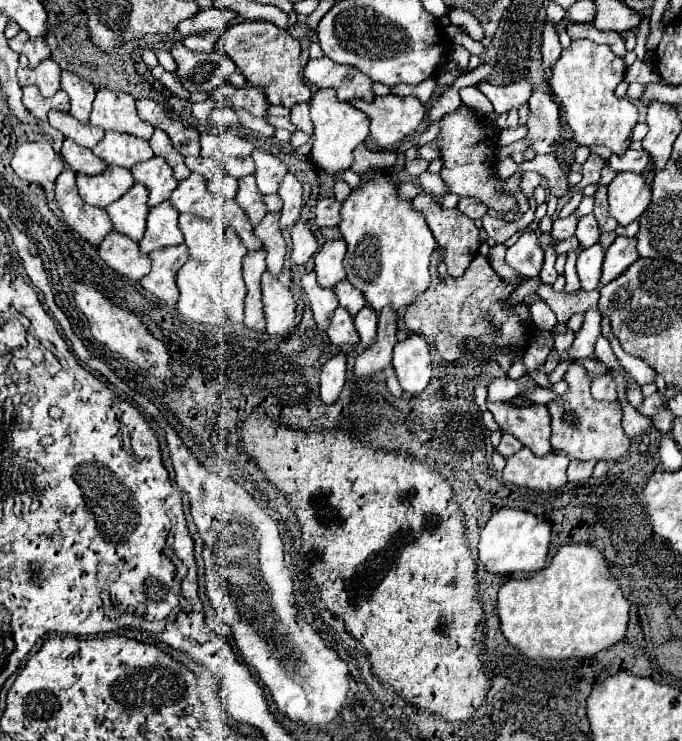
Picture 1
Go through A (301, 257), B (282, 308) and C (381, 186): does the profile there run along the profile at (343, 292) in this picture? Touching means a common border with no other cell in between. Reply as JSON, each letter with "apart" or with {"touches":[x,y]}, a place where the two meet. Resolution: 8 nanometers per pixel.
{"A":"apart","B":"apart","C":{"touches":[357,289]}}

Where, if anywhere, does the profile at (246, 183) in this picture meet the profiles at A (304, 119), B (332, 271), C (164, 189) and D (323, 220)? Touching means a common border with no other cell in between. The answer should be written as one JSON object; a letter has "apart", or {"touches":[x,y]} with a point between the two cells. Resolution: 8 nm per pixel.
{"A":"apart","B":"apart","C":"apart","D":"apart"}

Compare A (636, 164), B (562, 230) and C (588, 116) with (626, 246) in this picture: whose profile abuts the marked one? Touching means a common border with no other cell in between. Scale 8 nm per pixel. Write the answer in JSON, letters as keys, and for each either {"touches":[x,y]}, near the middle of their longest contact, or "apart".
{"A":"apart","B":"apart","C":"apart"}

